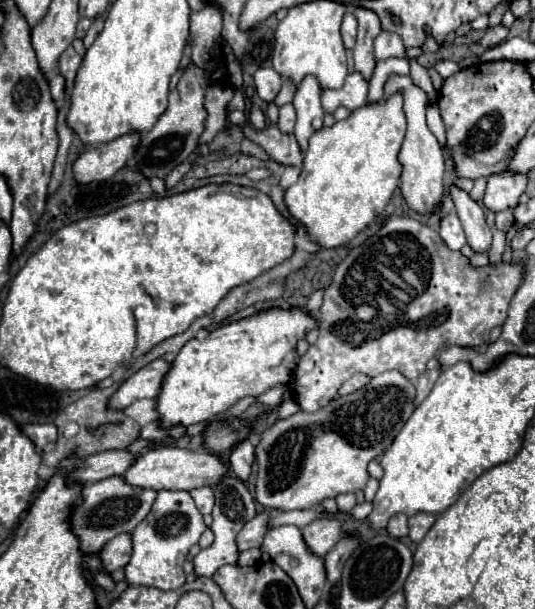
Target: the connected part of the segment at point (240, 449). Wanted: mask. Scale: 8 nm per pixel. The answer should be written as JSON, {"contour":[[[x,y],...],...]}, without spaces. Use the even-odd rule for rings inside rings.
{"contour":[[[241,440],[239,444],[235,444],[231,448],[231,454],[229,454],[229,466],[233,470],[233,474],[239,478],[239,480],[247,480],[247,476],[251,474],[251,462],[255,458],[255,448],[249,440]]]}

